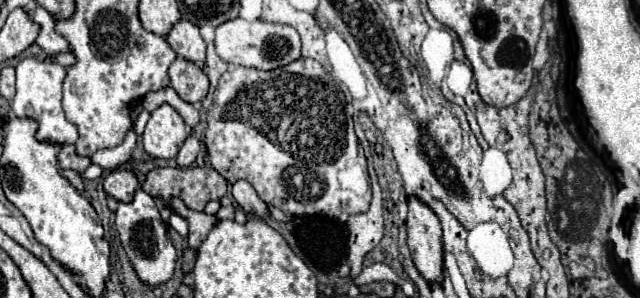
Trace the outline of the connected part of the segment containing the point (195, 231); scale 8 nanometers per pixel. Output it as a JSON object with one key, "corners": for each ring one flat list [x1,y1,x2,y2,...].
{"corners":[[172,199,170,201,172,209,180,215,180,217,186,217,188,221,188,227,190,227,190,233,188,233,188,241,190,241,190,247,196,249,202,239,210,233,210,229,218,223,218,219,214,215,208,215,208,213,198,213,198,211,192,211,192,209,186,209,184,203,180,199]]}

